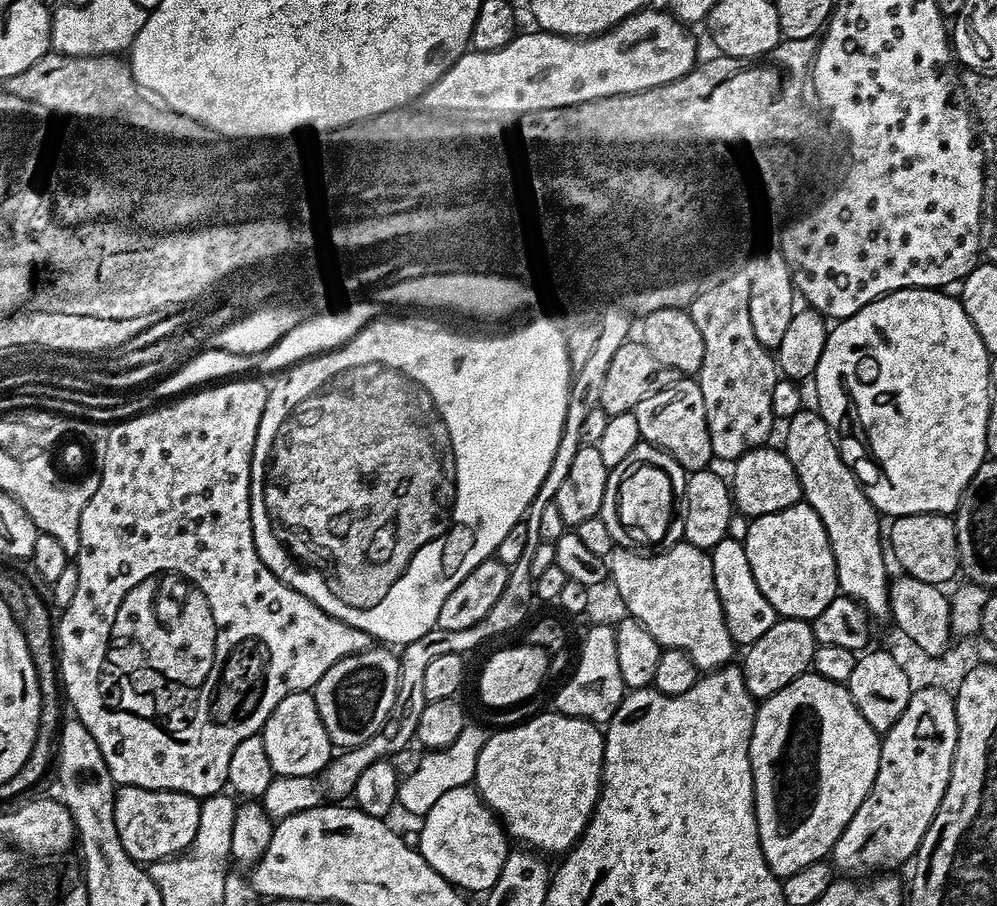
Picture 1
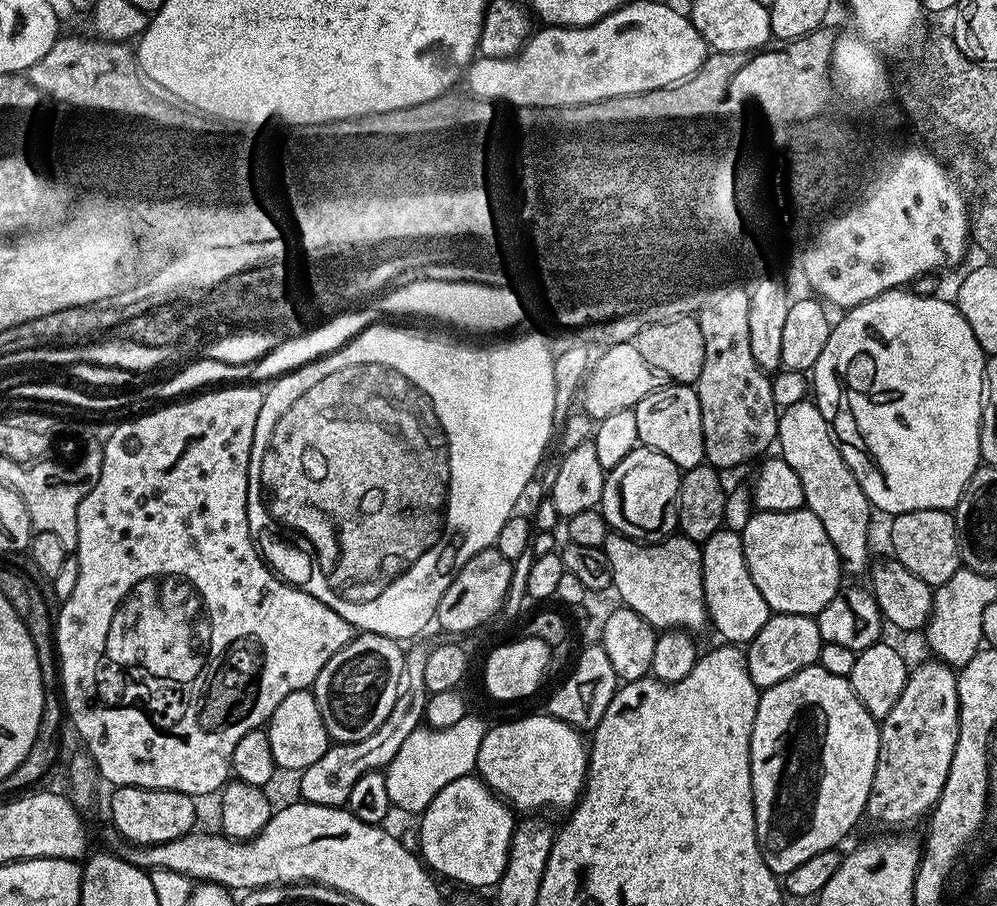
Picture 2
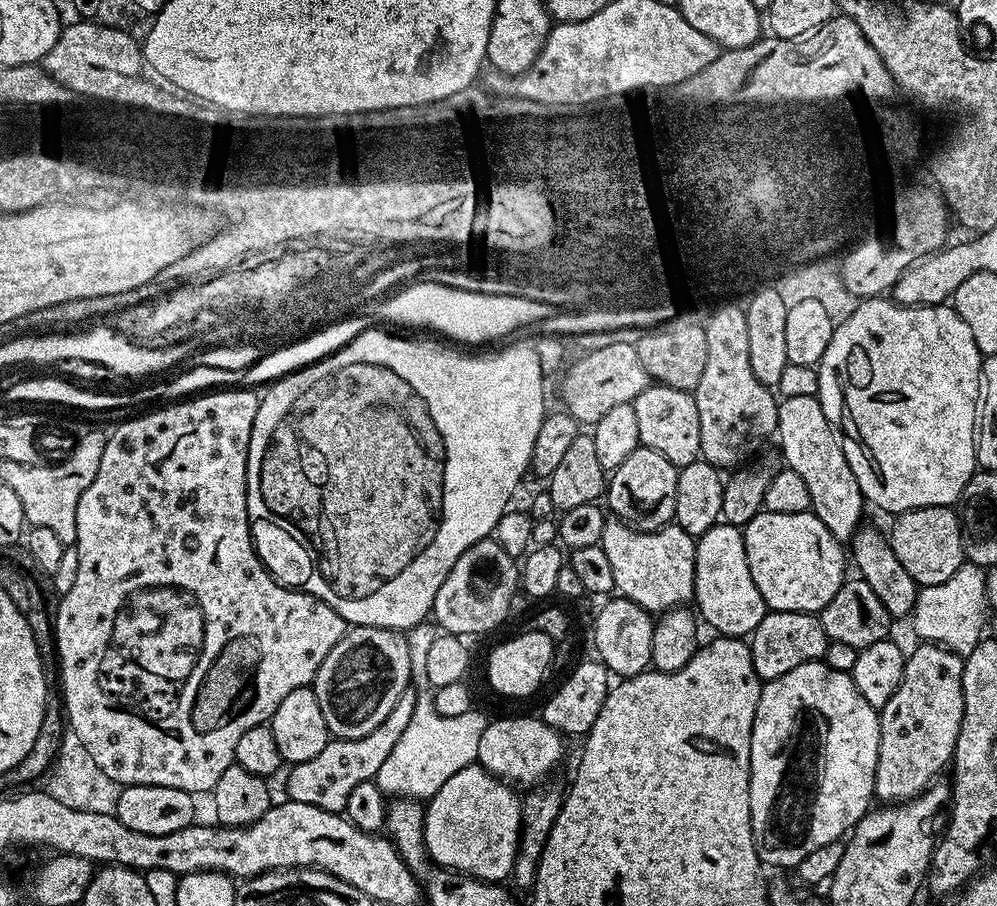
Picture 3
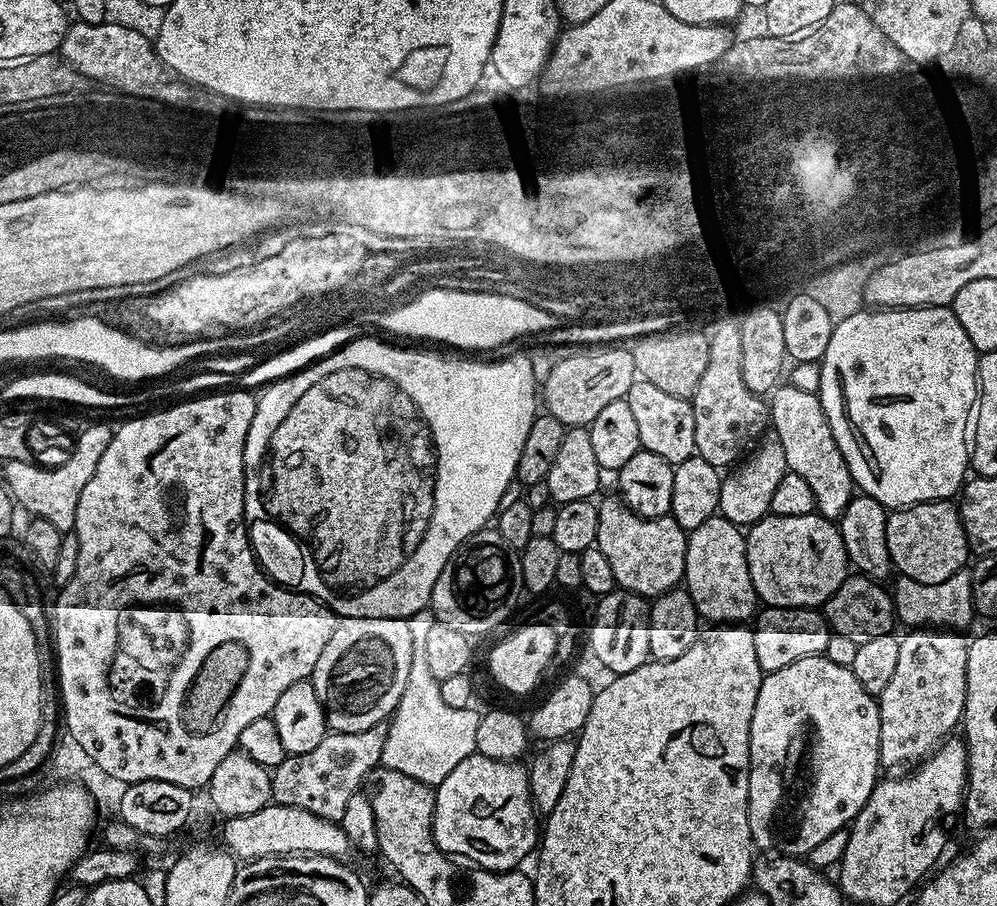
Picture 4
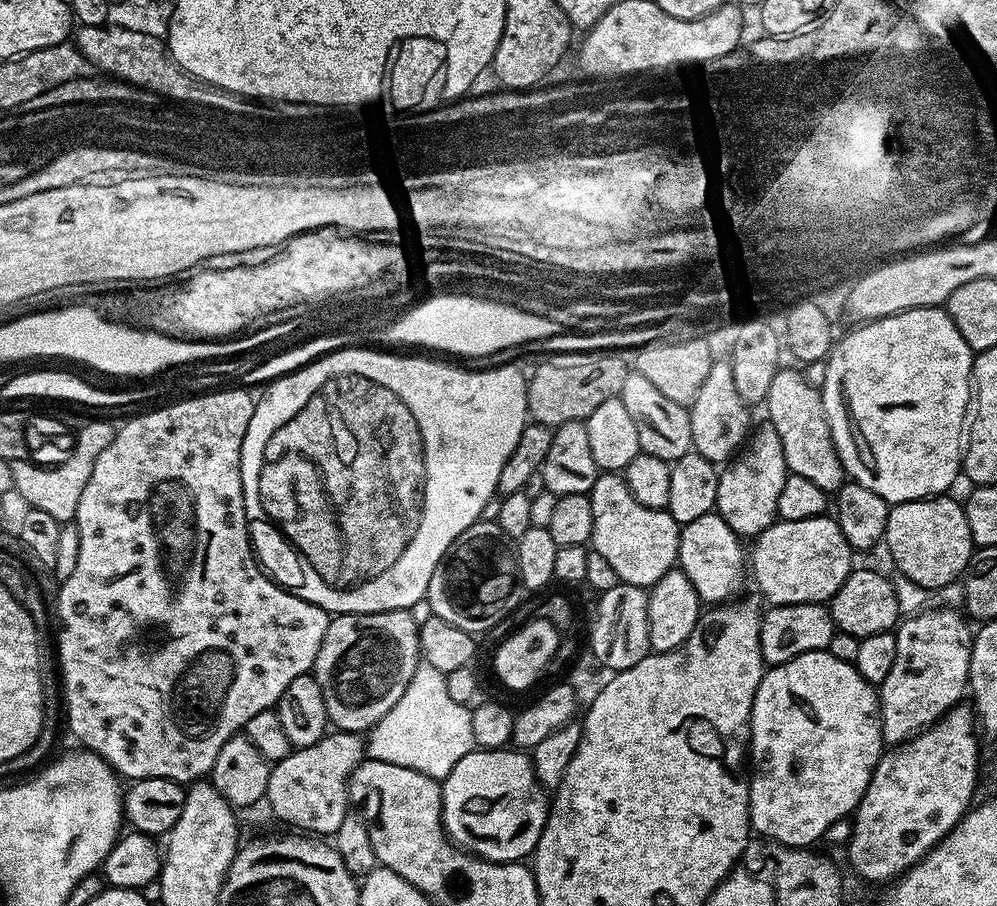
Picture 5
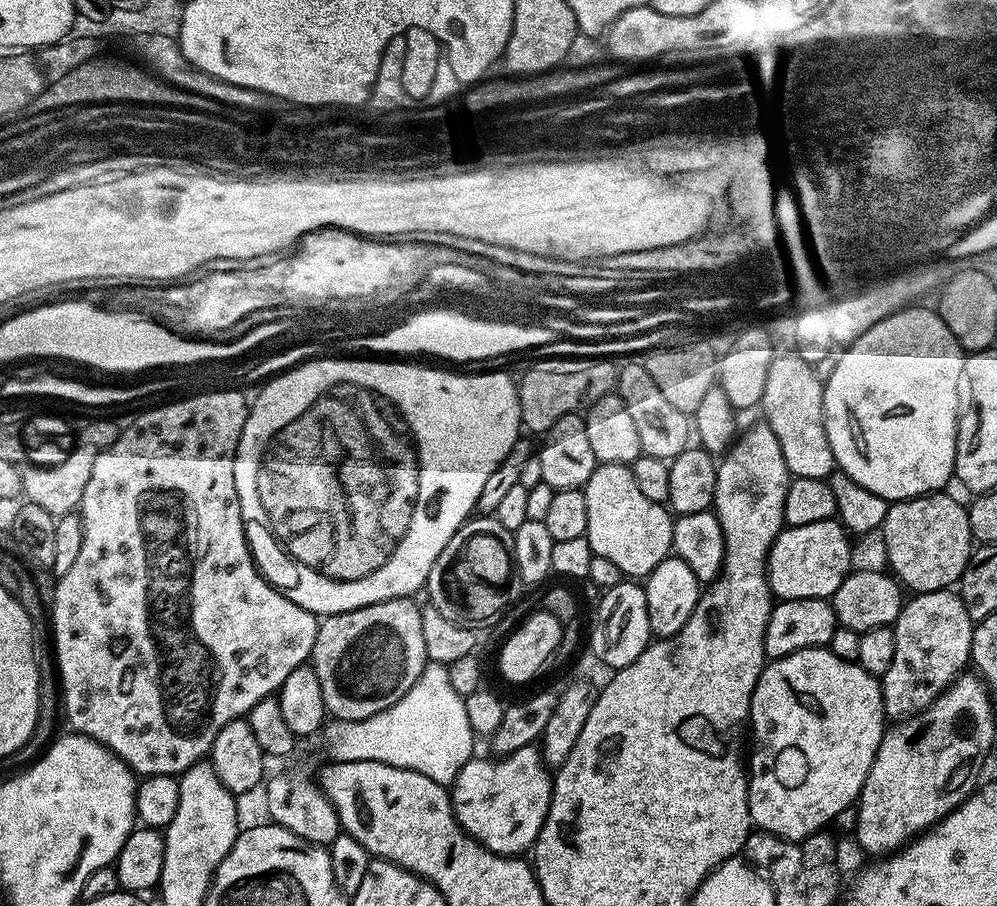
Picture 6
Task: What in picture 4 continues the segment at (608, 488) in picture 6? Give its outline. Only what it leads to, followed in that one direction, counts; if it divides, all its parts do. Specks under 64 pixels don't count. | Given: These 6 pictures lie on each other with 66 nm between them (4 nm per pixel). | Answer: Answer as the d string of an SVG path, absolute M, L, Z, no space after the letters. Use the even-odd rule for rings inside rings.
M612 494L598 504L598 538L595 547L606 554L617 585L623 591L655 598L677 587L684 579L688 532L671 514L648 520L631 512L619 495Z

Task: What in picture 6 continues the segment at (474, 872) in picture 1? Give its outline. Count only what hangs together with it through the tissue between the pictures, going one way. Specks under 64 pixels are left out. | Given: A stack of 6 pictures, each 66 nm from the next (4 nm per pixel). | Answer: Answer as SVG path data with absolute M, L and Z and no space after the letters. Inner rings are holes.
M536 744L492 760L473 758L450 785L456 820L482 847L499 856L520 856L535 844L552 801L553 773Z

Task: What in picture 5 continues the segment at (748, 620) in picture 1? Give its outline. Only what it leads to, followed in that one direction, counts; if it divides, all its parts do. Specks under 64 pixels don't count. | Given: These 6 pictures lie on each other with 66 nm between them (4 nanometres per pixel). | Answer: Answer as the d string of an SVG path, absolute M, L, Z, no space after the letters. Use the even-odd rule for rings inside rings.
M713 510L683 525L678 542L678 567L690 578L690 586L698 594L701 605L715 606L731 601L746 584L746 548L741 537Z

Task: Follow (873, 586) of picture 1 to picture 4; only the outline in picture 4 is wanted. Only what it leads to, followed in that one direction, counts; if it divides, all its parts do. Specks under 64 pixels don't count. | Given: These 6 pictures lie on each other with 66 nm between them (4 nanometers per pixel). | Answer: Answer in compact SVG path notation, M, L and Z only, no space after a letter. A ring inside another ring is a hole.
M784 382L770 396L770 424L782 442L782 450L786 450L788 471L798 474L814 490L816 512L826 519L836 522L844 512L844 508L854 497L854 481L846 466L846 458L838 450L838 442L834 442L834 434L830 430L830 422L824 413L824 407L817 394L806 394L806 390L795 388L793 384Z

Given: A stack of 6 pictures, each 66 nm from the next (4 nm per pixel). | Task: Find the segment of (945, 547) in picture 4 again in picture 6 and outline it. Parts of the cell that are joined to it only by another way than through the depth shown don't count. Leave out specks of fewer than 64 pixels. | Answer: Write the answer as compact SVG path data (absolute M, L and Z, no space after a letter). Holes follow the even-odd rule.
M947 491L889 503L882 525L891 575L909 593L951 589L966 570L974 551L967 507Z

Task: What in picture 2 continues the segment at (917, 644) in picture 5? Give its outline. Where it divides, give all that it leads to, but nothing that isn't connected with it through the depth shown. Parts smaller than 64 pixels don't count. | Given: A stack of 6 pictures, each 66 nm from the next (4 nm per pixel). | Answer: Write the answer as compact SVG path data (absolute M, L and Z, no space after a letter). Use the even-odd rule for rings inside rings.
M936 658L925 659L909 671L908 681L894 702L894 710L879 721L880 749L878 750L878 766L874 770L872 793L866 809L867 819L877 820L885 824L885 829L900 830L903 824L912 824L919 816L927 817L935 808L942 794L942 786L946 782L946 774L950 774L950 762L954 758L954 750L960 733L960 703L956 689L957 673L947 664Z

